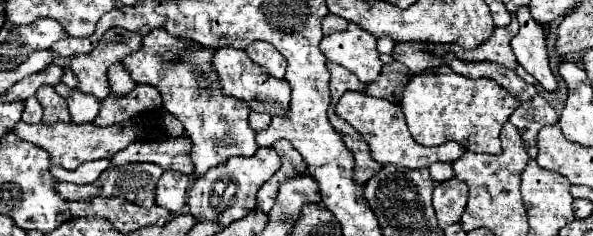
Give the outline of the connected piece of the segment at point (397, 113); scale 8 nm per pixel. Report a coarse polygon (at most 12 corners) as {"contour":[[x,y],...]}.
{"contour":[[358,91],[336,113],[370,145],[372,159],[408,169],[454,163],[460,143],[424,147],[400,105]]}

